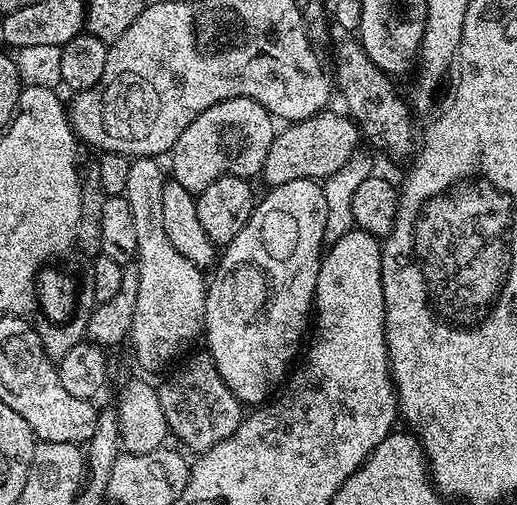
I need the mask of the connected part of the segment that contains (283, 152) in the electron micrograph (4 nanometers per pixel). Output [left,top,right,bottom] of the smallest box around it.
[260,109,361,187]

